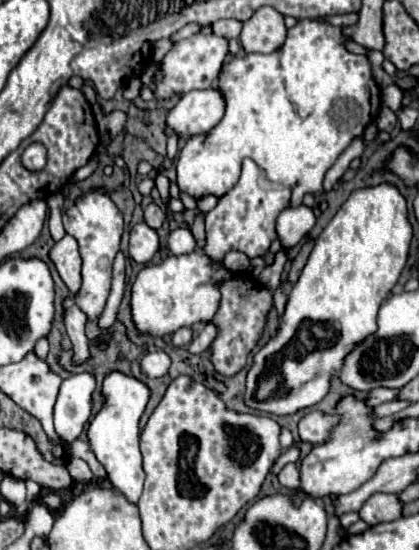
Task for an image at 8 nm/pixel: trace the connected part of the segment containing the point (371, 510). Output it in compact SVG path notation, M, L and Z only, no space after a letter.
M373 494L363 508L359 510L361 520L365 520L369 526L379 524L379 522L389 522L397 520L403 516L403 504L399 500L399 494Z

